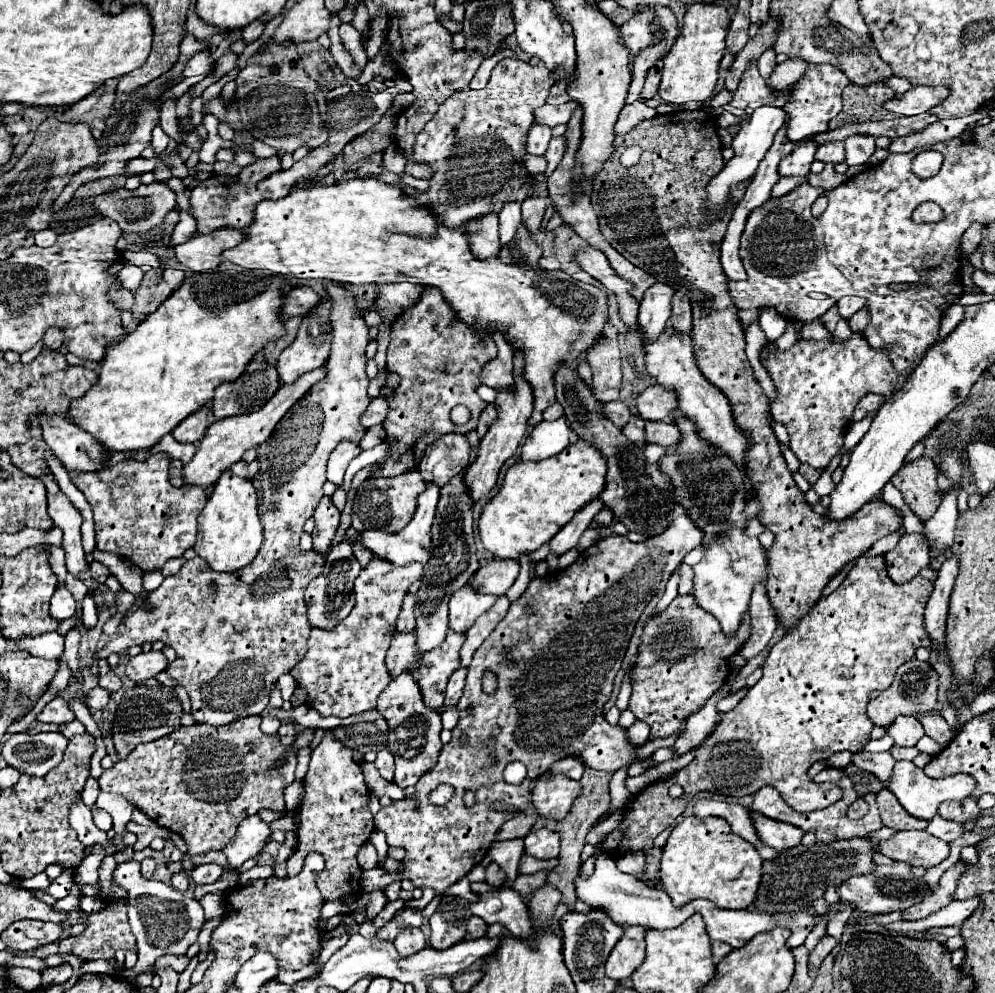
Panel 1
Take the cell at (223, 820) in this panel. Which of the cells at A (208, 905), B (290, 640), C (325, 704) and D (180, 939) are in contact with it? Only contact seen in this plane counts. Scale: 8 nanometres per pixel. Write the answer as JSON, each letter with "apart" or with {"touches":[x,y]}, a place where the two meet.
{"A":"apart","B":{"touches":[229,722]},"C":"apart","D":"apart"}

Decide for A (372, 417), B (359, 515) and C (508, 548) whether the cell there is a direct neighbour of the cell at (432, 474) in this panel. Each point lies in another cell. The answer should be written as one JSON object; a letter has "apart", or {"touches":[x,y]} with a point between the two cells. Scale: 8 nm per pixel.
{"A":"apart","B":{"touches":[421,476]},"C":"apart"}

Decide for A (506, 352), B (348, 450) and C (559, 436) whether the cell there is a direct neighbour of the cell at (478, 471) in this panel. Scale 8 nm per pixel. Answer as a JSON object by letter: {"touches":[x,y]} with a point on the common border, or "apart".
{"A":{"touches":[512,376]},"B":"apart","C":{"touches":[525,437]}}

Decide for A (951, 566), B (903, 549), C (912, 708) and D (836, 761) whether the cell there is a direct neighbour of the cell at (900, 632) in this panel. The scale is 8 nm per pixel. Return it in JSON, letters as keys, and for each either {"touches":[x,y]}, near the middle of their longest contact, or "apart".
{"A":{"touches":[923,616]},"B":{"touches":[891,578]},"C":{"touches":[896,671]},"D":{"touches":[839,751]}}

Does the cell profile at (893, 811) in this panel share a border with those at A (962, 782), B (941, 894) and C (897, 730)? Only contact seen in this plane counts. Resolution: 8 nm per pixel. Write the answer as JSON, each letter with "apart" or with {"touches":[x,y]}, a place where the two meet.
{"A":{"touches":[903,806]},"B":"apart","C":"apart"}

